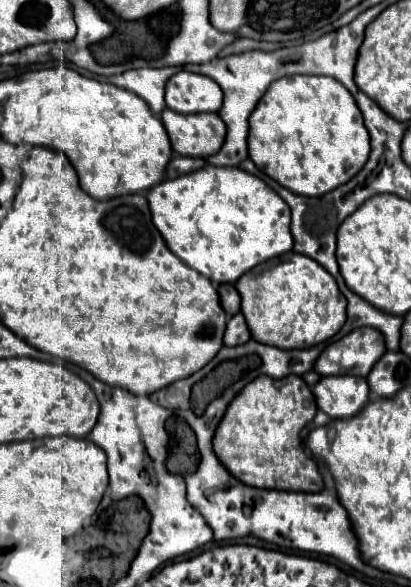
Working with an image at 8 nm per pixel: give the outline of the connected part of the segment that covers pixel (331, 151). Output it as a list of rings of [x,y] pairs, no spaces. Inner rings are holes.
[[[287,76],[275,80],[249,118],[249,158],[287,190],[323,196],[349,182],[371,152],[363,114],[351,92],[329,76]]]

